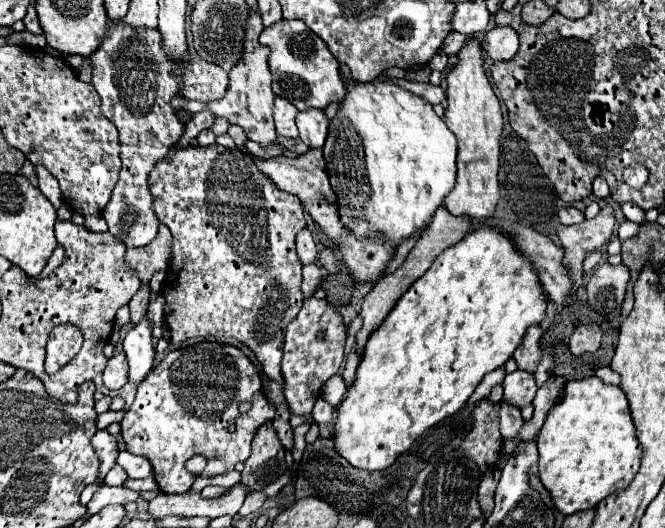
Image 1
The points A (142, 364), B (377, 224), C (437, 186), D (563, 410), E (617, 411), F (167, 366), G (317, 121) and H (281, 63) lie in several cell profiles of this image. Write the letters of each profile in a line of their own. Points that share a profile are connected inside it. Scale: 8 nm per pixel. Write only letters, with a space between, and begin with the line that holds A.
A
B C
D E
F
G
H

